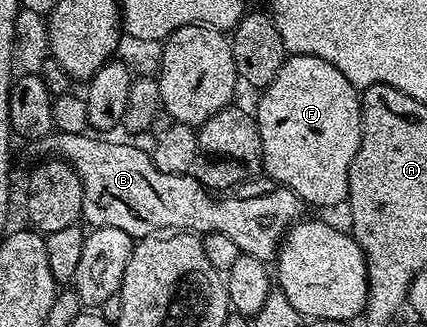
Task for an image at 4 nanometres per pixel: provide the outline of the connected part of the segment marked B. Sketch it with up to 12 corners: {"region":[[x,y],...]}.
{"region":[[56,130],[84,220],[138,241],[225,233],[278,256],[305,204],[270,177],[215,194],[131,143]]}

